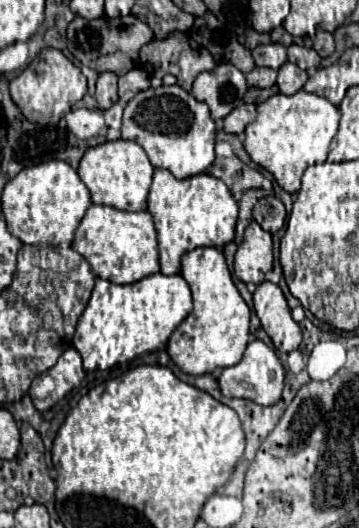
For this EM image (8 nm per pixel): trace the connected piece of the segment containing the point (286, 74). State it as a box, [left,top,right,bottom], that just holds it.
[277,63,307,95]

